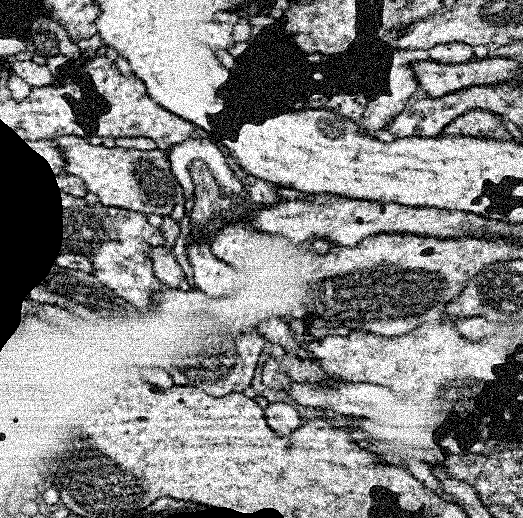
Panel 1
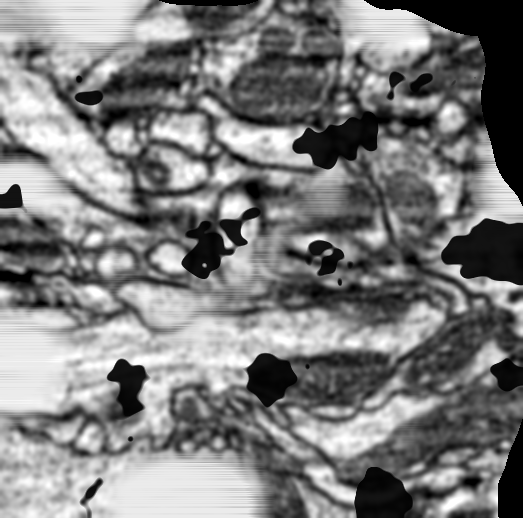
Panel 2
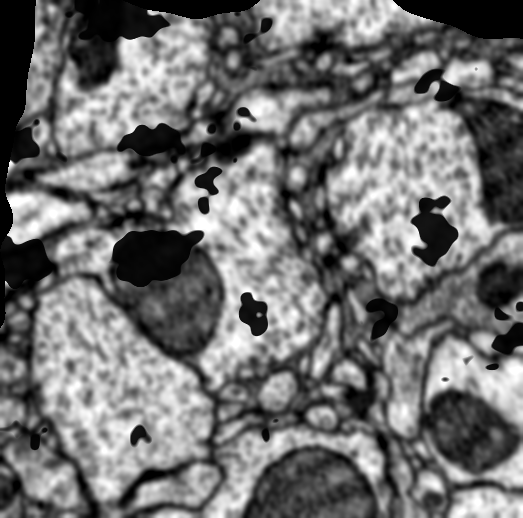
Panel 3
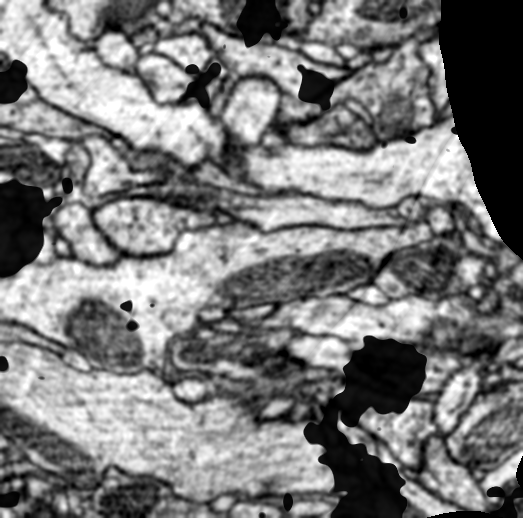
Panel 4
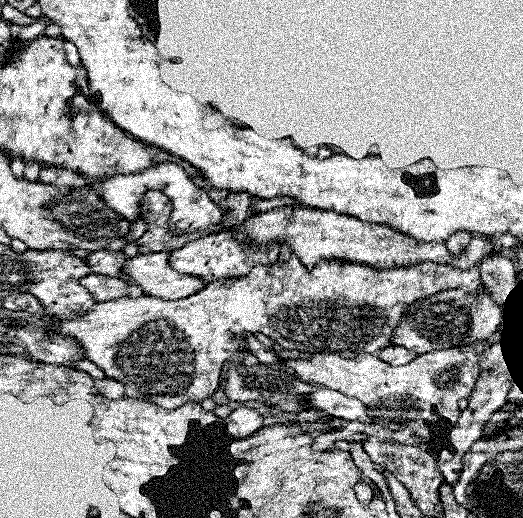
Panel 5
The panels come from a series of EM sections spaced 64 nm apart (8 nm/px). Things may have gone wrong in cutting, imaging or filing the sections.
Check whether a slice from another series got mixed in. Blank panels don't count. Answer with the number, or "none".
3

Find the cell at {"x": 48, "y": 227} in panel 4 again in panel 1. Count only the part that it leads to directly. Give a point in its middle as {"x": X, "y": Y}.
{"x": 170, "y": 231}

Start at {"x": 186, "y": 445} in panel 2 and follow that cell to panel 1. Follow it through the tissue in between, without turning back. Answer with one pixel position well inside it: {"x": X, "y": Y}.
{"x": 283, "y": 418}

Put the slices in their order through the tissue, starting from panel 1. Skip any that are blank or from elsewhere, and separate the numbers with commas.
1, 5, 4, 2

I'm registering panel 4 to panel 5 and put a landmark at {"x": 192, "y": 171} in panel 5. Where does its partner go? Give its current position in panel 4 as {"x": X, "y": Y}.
{"x": 109, "y": 139}

